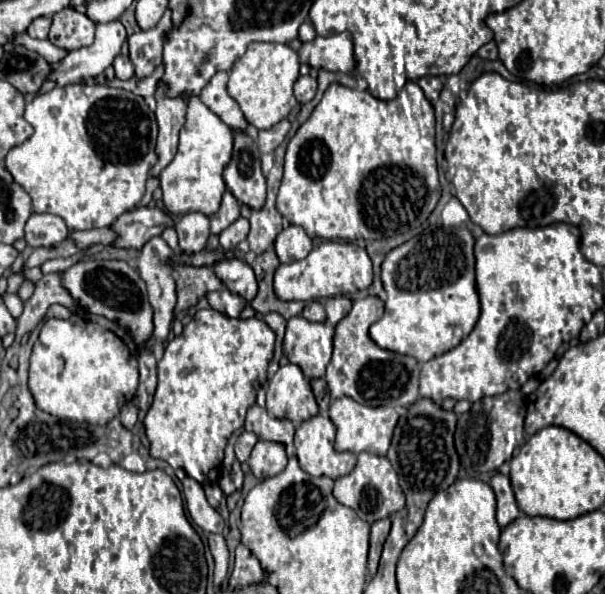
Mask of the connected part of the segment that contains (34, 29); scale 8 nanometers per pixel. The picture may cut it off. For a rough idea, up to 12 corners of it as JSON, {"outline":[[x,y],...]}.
{"outline":[[38,17],[30,23],[28,35],[46,39],[50,19]]}

